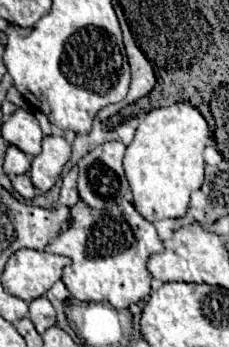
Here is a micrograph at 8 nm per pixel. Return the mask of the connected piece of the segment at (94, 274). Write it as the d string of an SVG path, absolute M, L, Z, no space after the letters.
M124 200L116 208L100 212L78 202L72 208L72 218L74 224L46 246L50 254L62 254L72 260L62 272L62 282L70 294L86 302L106 300L118 310L146 298L152 282L146 260L154 252L162 252L164 246L154 226L138 214L136 206L130 200Z

